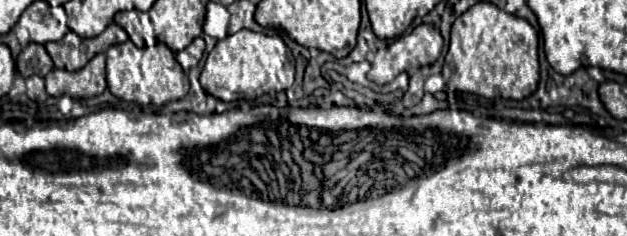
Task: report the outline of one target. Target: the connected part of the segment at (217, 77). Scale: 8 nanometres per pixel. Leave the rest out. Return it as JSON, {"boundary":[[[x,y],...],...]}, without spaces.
{"boundary":[[[241,30],[219,40],[209,52],[203,72],[201,86],[211,96],[233,102],[233,100],[253,100],[269,90],[287,90],[295,78],[295,58],[279,36],[265,36],[253,30]]]}

